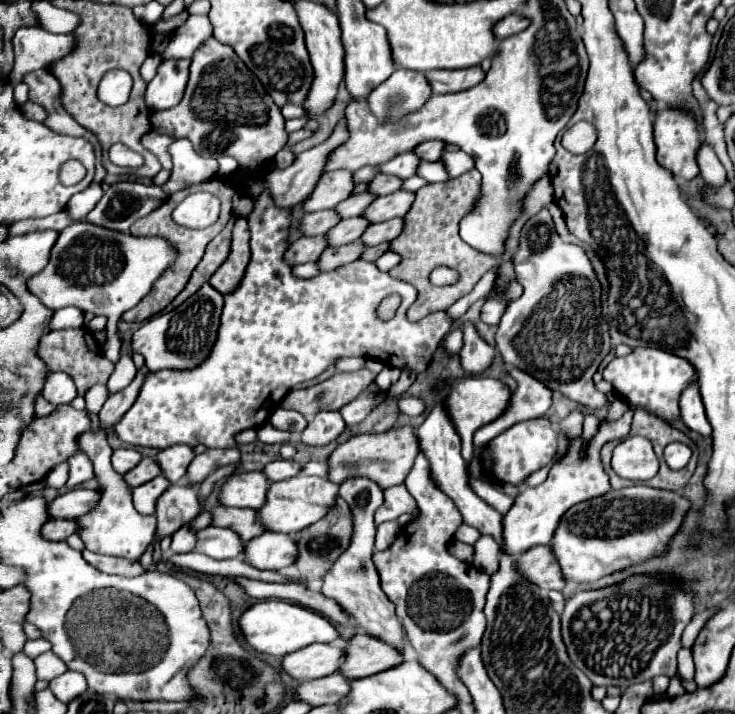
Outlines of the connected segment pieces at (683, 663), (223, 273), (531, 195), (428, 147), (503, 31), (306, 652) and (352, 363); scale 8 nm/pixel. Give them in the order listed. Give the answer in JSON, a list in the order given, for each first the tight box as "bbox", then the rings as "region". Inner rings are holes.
[{"bbox":[677,648,694,681],"region":[[[682,648],[677,655],[677,670],[678,675],[682,681],[692,681],[694,679],[694,661],[692,656],[692,650],[688,648]]]},{"bbox":[210,217,250,295],"region":[[[238,217],[232,231],[232,253],[226,259],[226,263],[210,277],[210,285],[222,295],[236,291],[238,285],[242,283],[242,275],[246,273],[248,263],[250,263],[250,231],[246,219]]]},{"bbox":[518,175,554,219],"region":[[[544,175],[540,177],[528,191],[528,195],[522,201],[522,215],[518,219],[528,219],[528,215],[534,215],[536,211],[540,211],[544,205],[554,201],[554,193],[552,193],[552,183],[550,177]]]},{"bbox":[414,141,442,161],"region":[[[424,141],[420,145],[414,147],[414,153],[422,159],[422,161],[438,161],[442,155],[442,141]]]},{"bbox":[492,15,530,39],"region":[[[506,15],[504,19],[500,19],[498,23],[494,23],[492,27],[492,33],[496,39],[506,39],[518,31],[522,31],[530,21],[528,19],[522,19],[520,15]]]},{"bbox":[282,643,344,681],"region":[[[324,643],[308,645],[298,649],[286,657],[282,657],[282,669],[294,677],[304,681],[304,673],[334,673],[342,663],[344,649],[330,647]]]},{"bbox":[334,357,364,371],"region":[[[344,357],[344,359],[338,359],[334,363],[334,367],[338,371],[356,371],[356,369],[362,369],[364,367],[364,361],[358,359],[358,357]]]}]

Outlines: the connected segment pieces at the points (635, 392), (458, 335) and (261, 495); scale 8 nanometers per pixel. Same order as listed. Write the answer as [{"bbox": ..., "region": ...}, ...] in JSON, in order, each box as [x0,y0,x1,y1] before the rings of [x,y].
[{"bbox":[604,349,698,425],"region":[[[632,349],[630,355],[616,357],[606,365],[604,381],[612,383],[614,393],[628,405],[644,409],[646,413],[672,425],[680,419],[678,399],[686,387],[698,381],[698,373],[686,359],[662,349]]]},{"bbox":[444,329,464,353],"region":[[[454,329],[454,331],[446,337],[444,347],[446,347],[446,351],[450,351],[450,353],[458,353],[460,347],[462,347],[462,341],[464,341],[464,333],[462,333],[460,329]]]},{"bbox":[218,471,268,509],"region":[[[256,471],[238,473],[222,483],[218,501],[220,505],[226,507],[246,507],[242,503],[248,503],[248,507],[258,509],[266,501],[266,491],[268,491],[268,479],[262,473]]]}]

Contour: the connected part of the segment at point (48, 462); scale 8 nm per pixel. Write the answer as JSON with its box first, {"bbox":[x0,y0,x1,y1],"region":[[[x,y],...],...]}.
{"bbox":[16,405,90,487],"region":[[[58,405],[46,417],[34,417],[20,435],[16,445],[16,485],[26,487],[46,479],[46,475],[58,465],[64,463],[70,455],[78,451],[76,439],[82,431],[90,429],[90,419],[86,411],[76,411],[70,405]]]}

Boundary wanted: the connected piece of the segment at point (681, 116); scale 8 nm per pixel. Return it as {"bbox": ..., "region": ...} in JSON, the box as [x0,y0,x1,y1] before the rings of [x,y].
{"bbox":[654,107,702,181],"region":[[[666,107],[666,109],[658,111],[656,121],[654,121],[654,143],[658,147],[658,163],[662,167],[670,169],[676,177],[690,181],[700,175],[700,167],[696,163],[696,153],[702,145],[702,139],[700,139],[698,123],[696,123],[694,115],[678,109],[678,107]]]}

